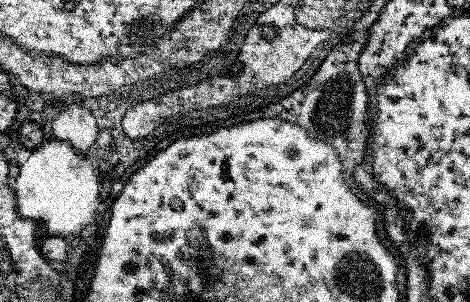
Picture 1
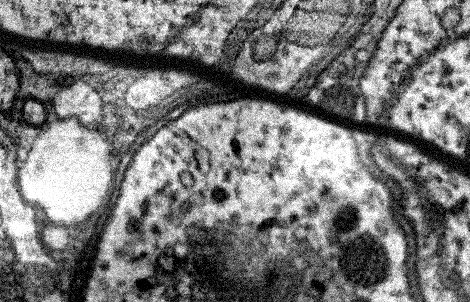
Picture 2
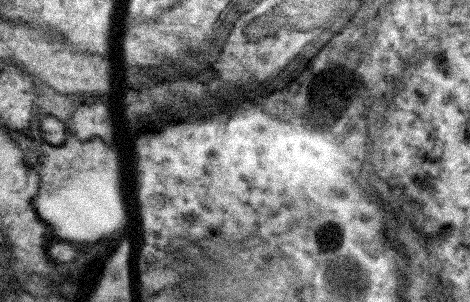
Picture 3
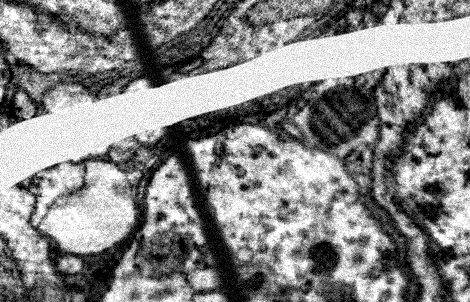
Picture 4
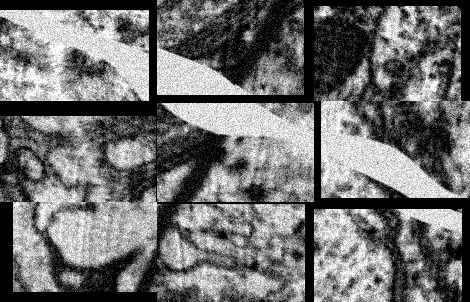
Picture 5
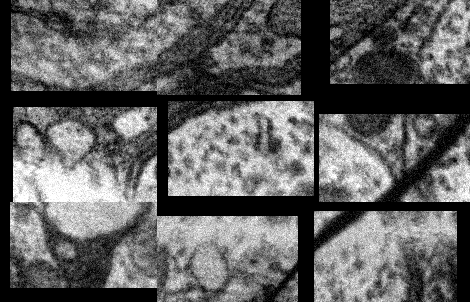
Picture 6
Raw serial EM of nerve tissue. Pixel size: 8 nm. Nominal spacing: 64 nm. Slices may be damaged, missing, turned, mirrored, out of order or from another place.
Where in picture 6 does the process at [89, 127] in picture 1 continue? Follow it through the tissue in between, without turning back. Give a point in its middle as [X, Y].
[74, 140]

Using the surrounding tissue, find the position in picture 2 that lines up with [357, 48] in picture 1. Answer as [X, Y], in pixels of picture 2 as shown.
[352, 64]

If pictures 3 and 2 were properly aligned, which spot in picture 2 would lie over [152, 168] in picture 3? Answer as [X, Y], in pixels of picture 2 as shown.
[188, 142]

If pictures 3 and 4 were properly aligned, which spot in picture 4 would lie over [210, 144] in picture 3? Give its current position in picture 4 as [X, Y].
[210, 161]

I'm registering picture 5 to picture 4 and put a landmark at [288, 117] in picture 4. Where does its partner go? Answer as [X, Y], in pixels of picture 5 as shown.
[283, 38]

